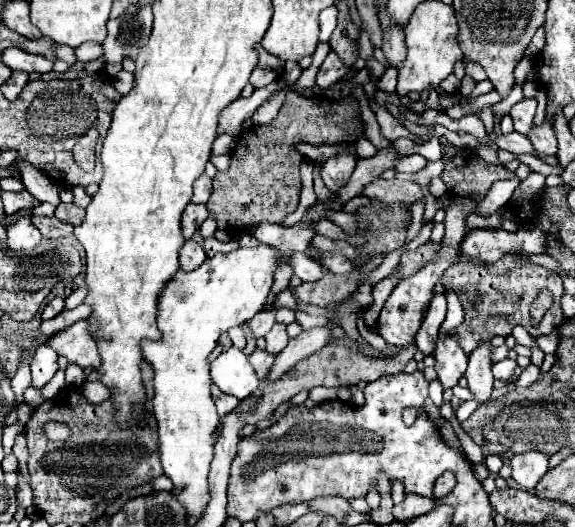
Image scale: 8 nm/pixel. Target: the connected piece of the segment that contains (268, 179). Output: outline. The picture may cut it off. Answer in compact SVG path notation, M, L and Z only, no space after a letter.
M290 91L286 95L286 103L282 105L278 117L270 125L252 127L236 139L236 149L232 153L230 169L214 177L214 193L206 207L218 219L218 229L236 233L242 227L258 225L264 221L280 225L288 213L296 211L300 197L300 163L304 157L296 151L296 145L300 141L306 141L310 145L356 145L360 137L364 137L364 121L360 115L360 105L352 95L340 101L330 101L326 97L306 99Z

